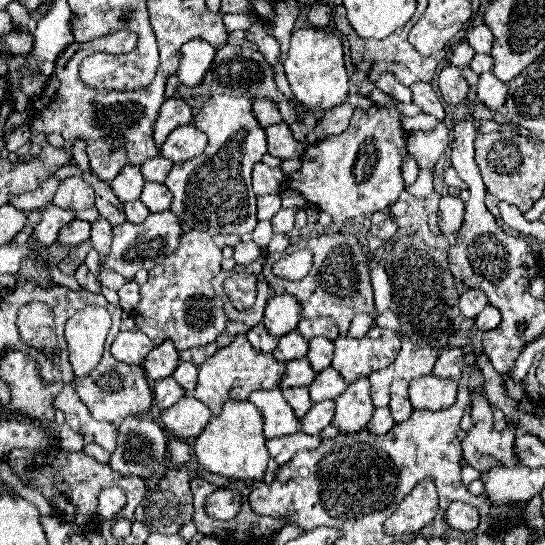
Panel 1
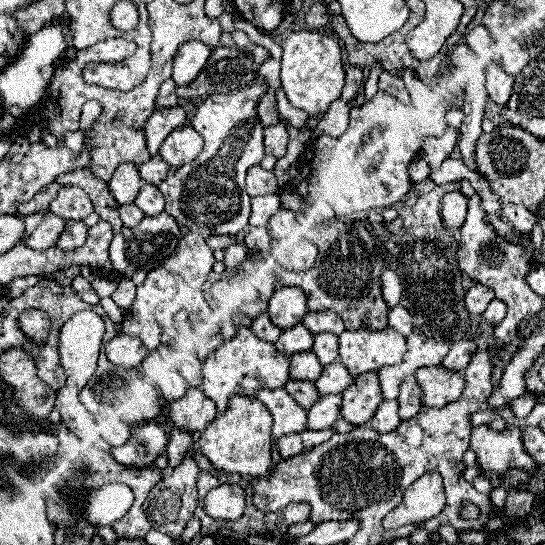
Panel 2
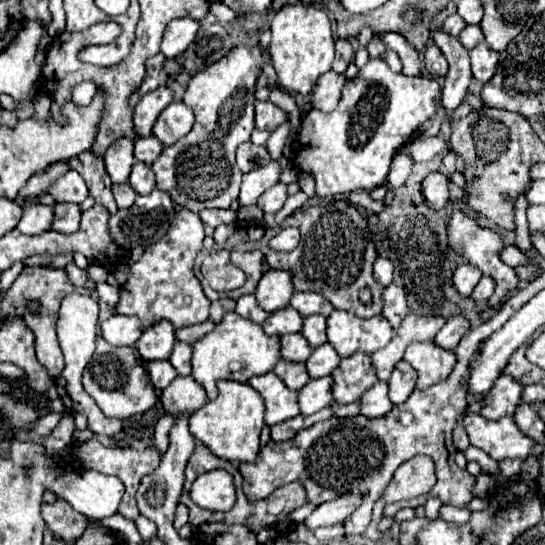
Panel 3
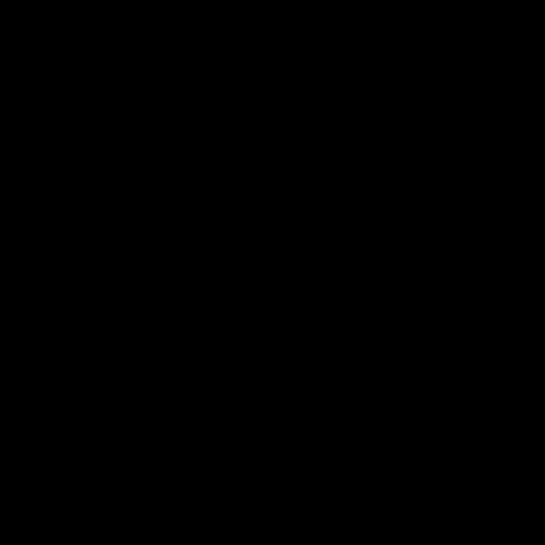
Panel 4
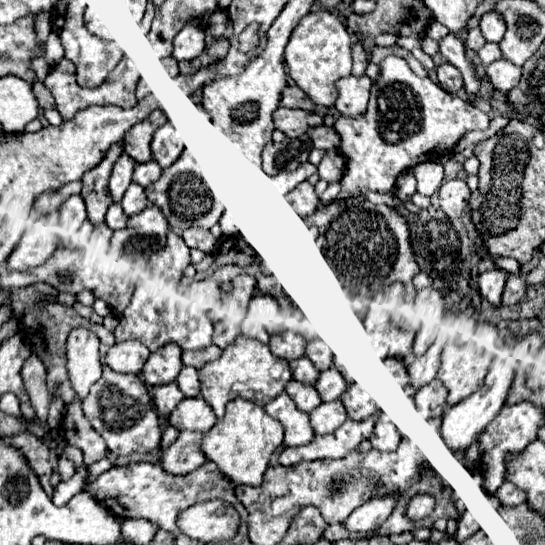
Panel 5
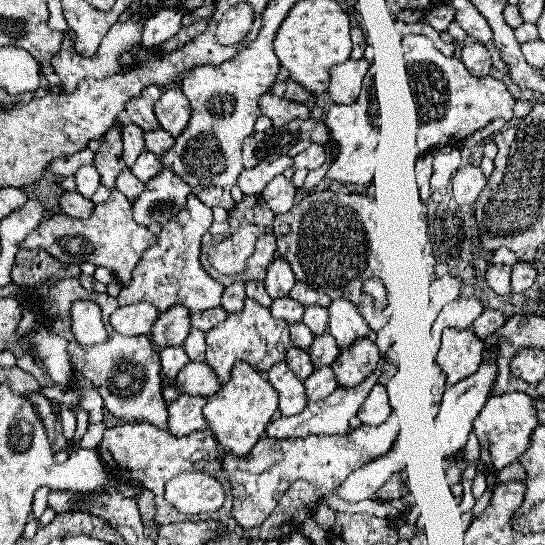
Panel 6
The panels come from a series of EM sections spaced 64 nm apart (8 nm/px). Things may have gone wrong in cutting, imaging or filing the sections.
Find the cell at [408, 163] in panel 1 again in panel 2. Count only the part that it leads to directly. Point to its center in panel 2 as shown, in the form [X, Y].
[419, 172]

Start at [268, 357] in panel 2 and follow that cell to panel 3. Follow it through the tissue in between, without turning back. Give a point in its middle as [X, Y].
[237, 350]

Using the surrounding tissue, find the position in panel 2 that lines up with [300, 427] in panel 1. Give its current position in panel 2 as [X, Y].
[305, 423]

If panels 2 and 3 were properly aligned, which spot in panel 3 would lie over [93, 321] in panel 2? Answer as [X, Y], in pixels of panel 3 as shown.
[89, 302]

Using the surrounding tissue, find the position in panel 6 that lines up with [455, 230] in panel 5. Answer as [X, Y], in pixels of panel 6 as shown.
[464, 221]

